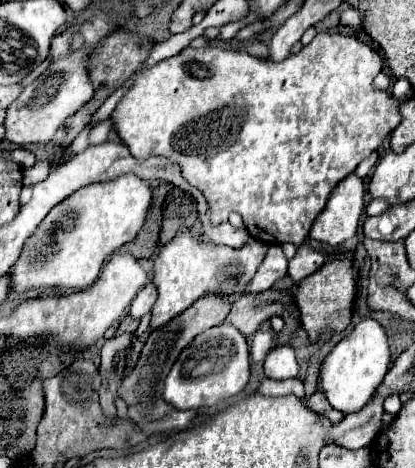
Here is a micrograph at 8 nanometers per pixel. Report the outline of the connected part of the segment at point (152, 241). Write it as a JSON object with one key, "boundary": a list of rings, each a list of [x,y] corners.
{"boundary":[[[154,181],[152,191],[154,191],[152,207],[150,207],[150,215],[144,227],[140,229],[138,237],[132,243],[122,247],[122,251],[134,255],[136,259],[150,259],[158,247],[158,235],[160,235],[160,225],[162,225],[162,205],[164,205],[166,193],[170,191],[170,185]]]}

